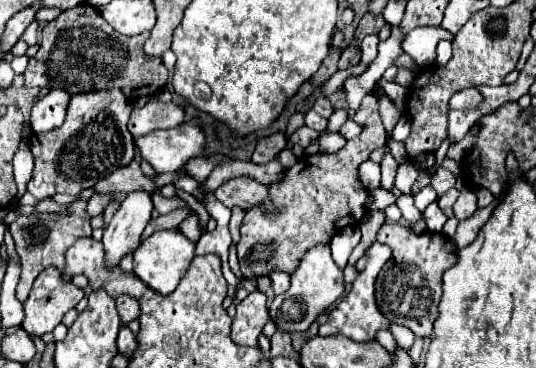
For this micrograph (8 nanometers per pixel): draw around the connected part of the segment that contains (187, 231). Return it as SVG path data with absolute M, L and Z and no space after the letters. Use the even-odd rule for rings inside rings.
M191 212L189 220L185 220L185 224L181 224L179 230L181 230L191 242L197 242L199 236L201 236L201 232L199 232L199 216L197 216L195 212Z

